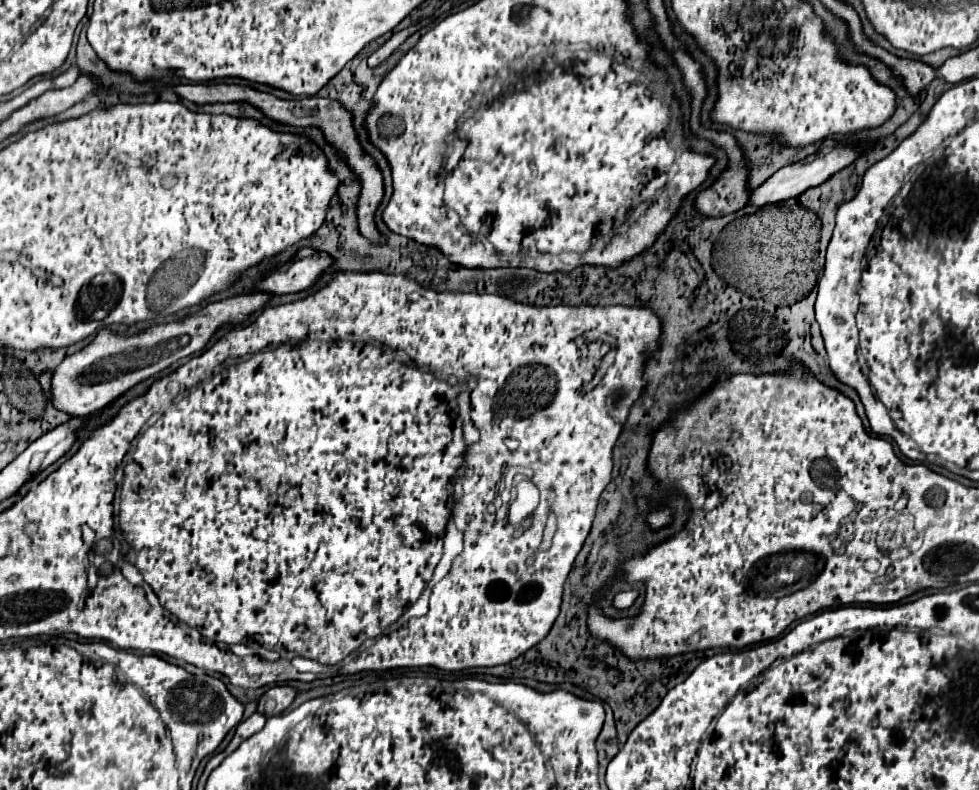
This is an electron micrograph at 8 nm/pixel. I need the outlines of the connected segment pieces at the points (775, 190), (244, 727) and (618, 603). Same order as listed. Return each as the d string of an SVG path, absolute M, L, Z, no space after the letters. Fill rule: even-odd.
M836 145L836 147L830 147L830 149L822 149L822 151L818 151L816 155L810 155L810 157L806 157L804 161L800 161L800 163L796 163L796 165L782 167L782 169L778 169L772 177L768 177L760 187L752 189L752 193L750 193L750 197L748 197L748 205L762 207L762 205L768 205L768 203L778 203L778 201L786 201L786 199L790 199L790 197L796 197L796 195L804 193L806 189L824 183L824 181L826 181L828 177L832 177L836 171L848 167L862 151L866 151L866 149Z
M254 713L250 719L242 721L242 723L236 727L236 737L248 739L250 735L258 733L258 731L264 727L264 723L266 723L266 717L264 717L262 713Z
M626 591L626 593L618 593L614 597L614 607L618 609L624 609L624 607L630 607L634 603L634 599L638 597L638 591Z

